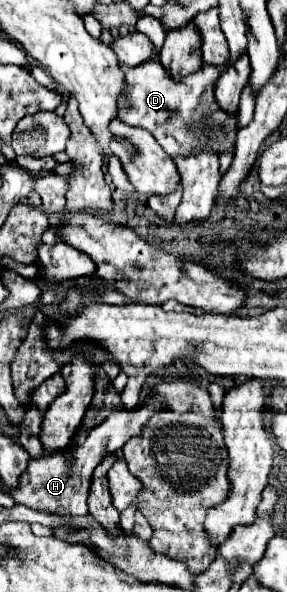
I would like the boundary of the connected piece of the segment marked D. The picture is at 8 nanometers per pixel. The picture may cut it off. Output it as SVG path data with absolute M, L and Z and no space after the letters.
M154 60L142 62L142 64L134 66L134 68L122 66L122 72L124 72L124 80L126 80L126 88L128 90L124 90L120 94L120 98L118 98L118 118L122 122L126 122L128 126L146 128L156 138L156 142L164 148L166 154L174 156L180 150L188 150L188 146L192 146L192 138L200 138L200 134L208 134L208 138L212 138L212 146L216 146L216 152L224 152L234 144L236 132L238 132L238 128L236 128L238 120L236 118L228 118L228 114L224 114L216 106L214 92L212 92L212 98L208 98L208 106L204 106L204 110L196 112L196 108L198 108L196 102L200 102L200 94L204 94L204 86L212 86L214 88L214 82L218 80L218 68L216 66L202 66L202 70L198 74L190 74L182 82L174 82L168 74L164 74L160 62L154 62Z

